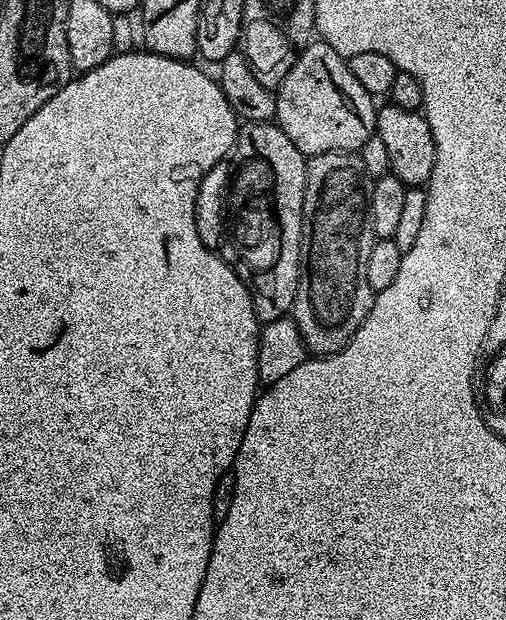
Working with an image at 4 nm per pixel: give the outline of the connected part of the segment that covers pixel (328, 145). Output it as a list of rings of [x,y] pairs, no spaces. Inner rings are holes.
[[[326,43],[305,44],[274,95],[275,123],[306,158],[327,152],[356,152],[375,133],[377,101],[350,74],[347,59]]]

